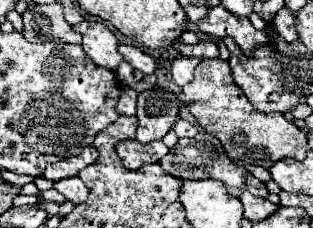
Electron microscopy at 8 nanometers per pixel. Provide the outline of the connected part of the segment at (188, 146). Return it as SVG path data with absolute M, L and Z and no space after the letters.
M200 131L196 137L192 139L178 139L178 143L166 153L166 157L162 157L160 161L160 167L174 175L174 177L180 177L180 179L220 179L222 183L226 185L248 185L248 187L256 187L254 189L254 195L258 197L266 197L268 191L264 187L264 183L260 183L254 175L250 175L246 169L242 167L236 167L226 155L224 155L224 149L222 149L222 143L218 139L214 139L210 133L206 131Z

